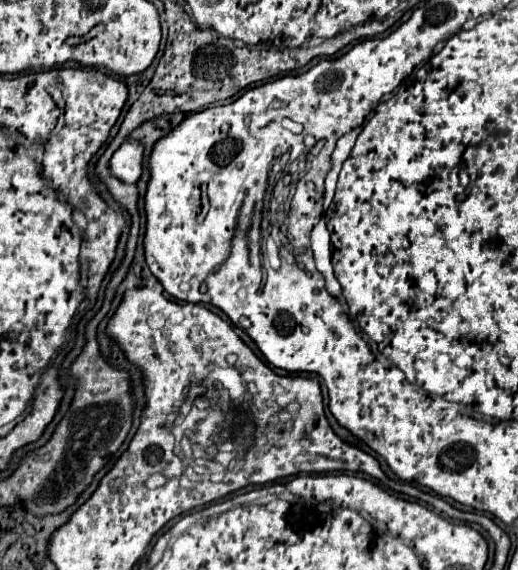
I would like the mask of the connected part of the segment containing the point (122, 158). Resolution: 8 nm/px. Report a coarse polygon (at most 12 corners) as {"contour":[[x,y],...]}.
{"contour":[[123,143],[111,159],[111,173],[137,183],[143,173],[143,143]]}

